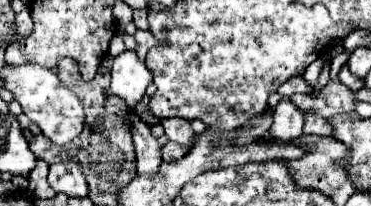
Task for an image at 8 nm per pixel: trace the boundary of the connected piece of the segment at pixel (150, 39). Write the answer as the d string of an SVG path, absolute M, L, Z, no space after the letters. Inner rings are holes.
M136 31L136 35L134 35L134 39L136 39L136 53L138 53L138 57L144 61L146 59L146 53L154 47L154 45L158 45L158 41L154 39L154 35L150 33L150 31Z

